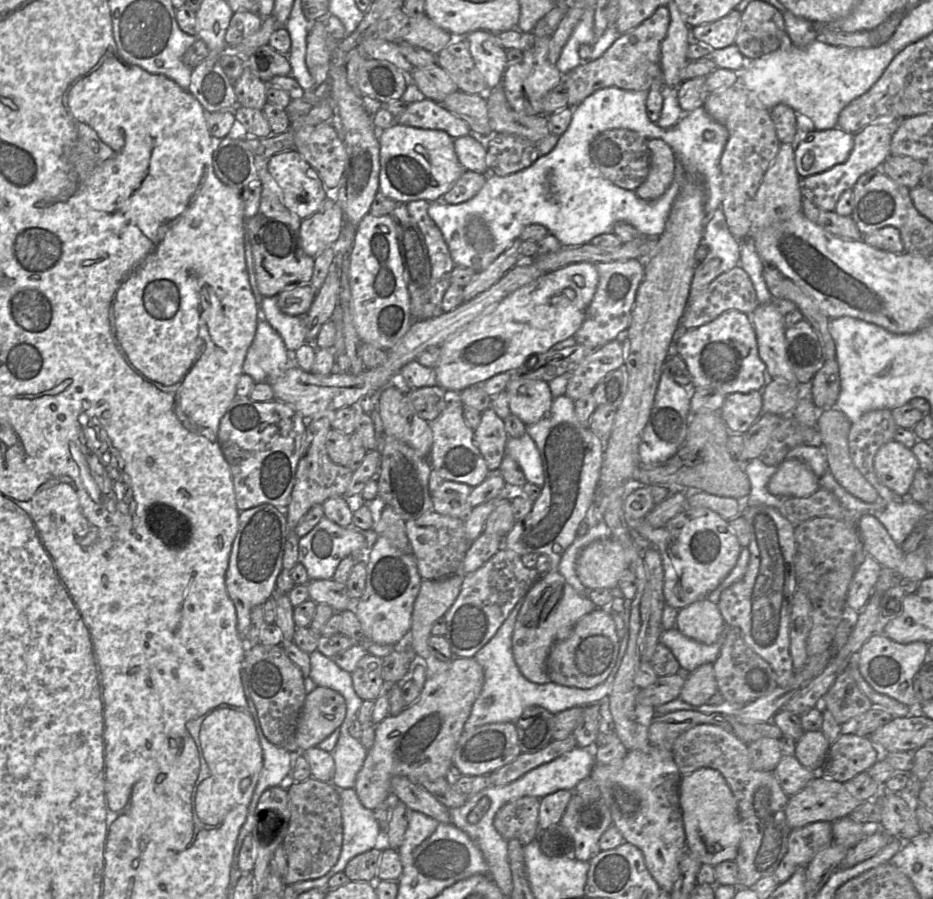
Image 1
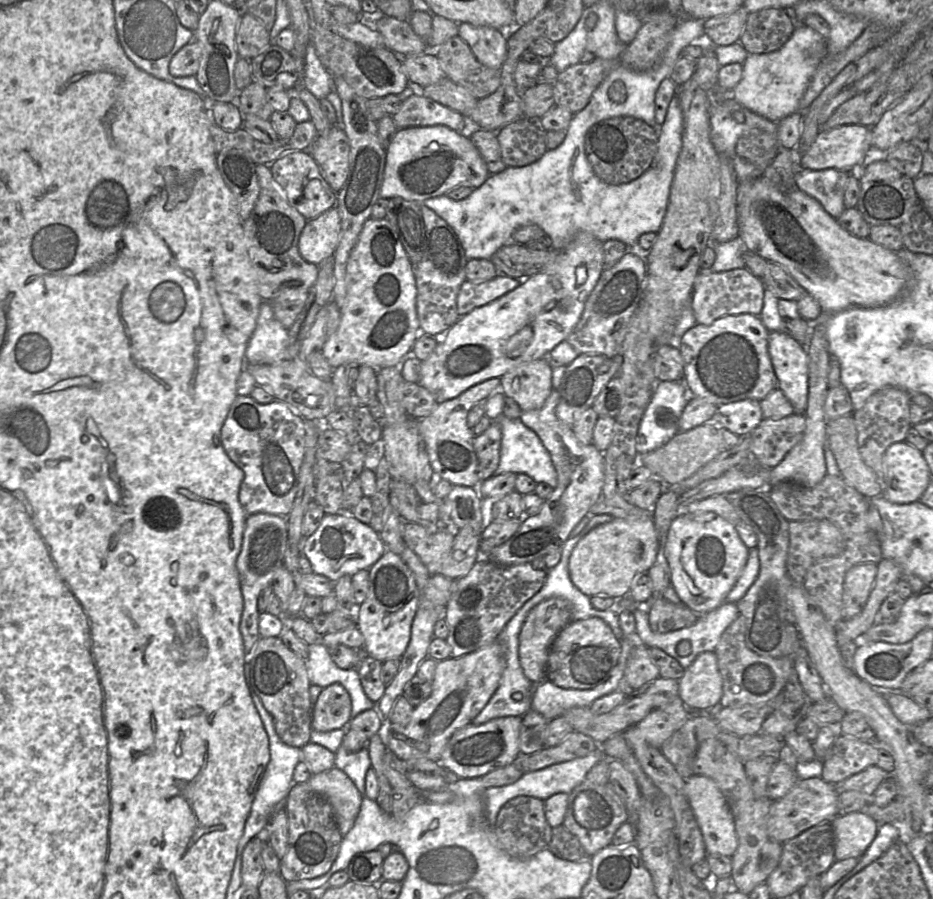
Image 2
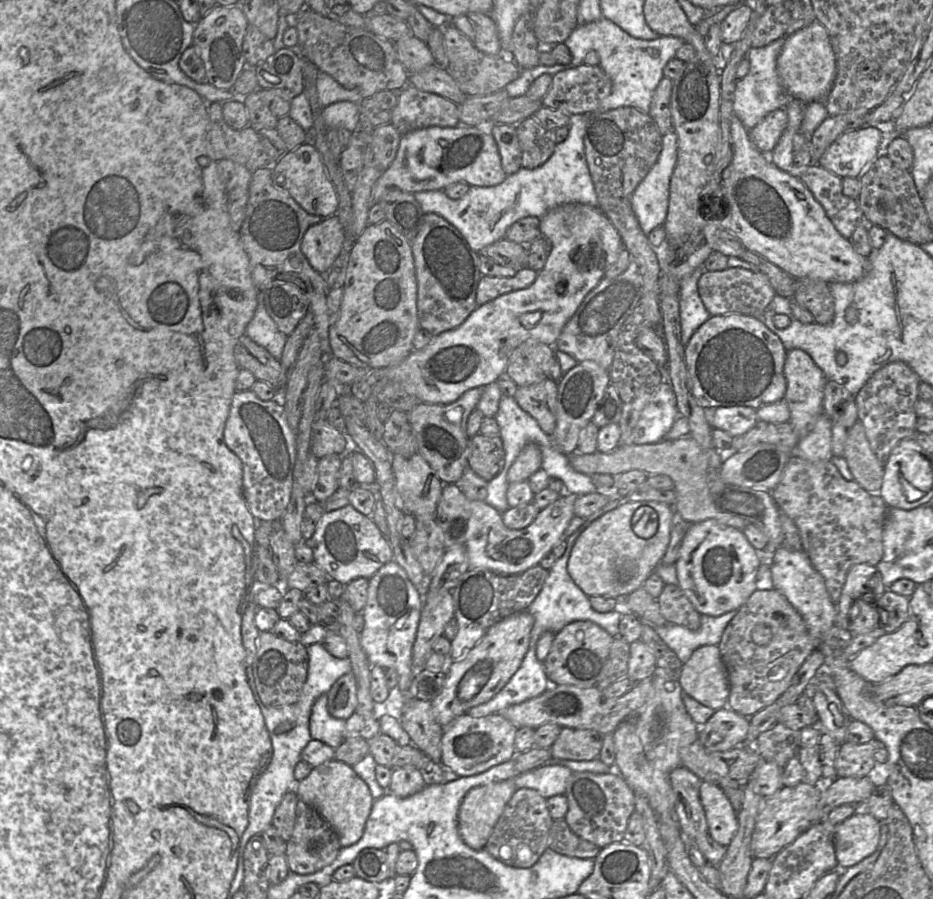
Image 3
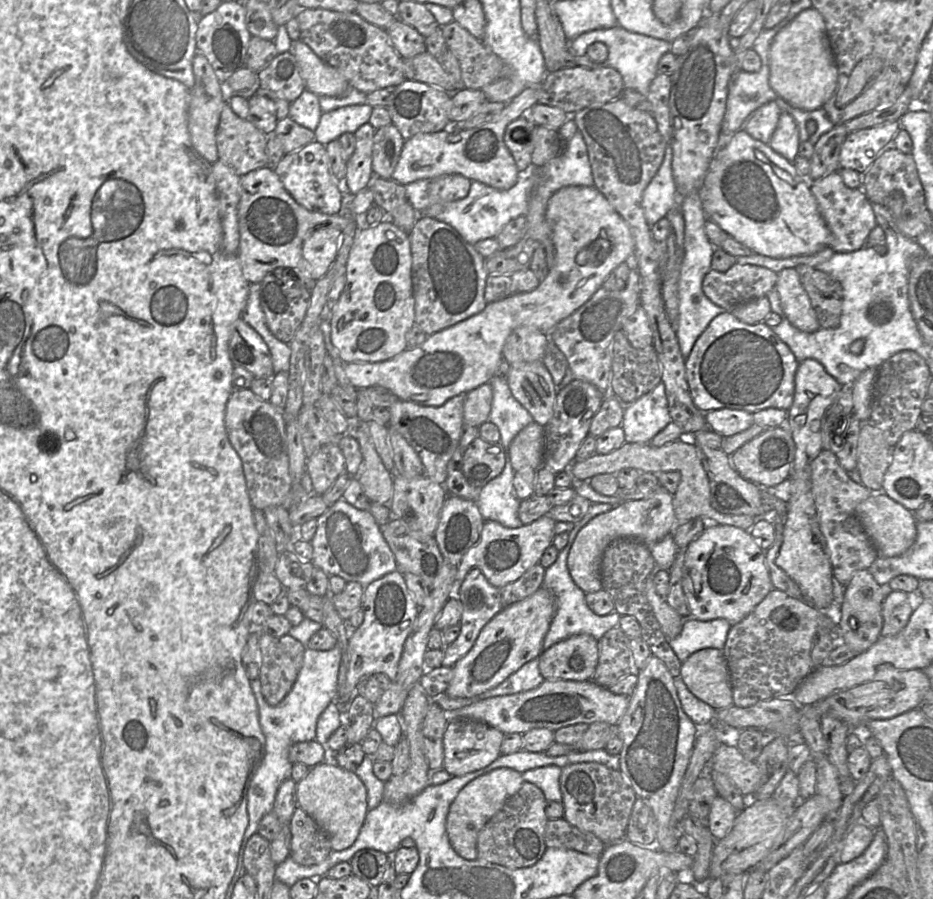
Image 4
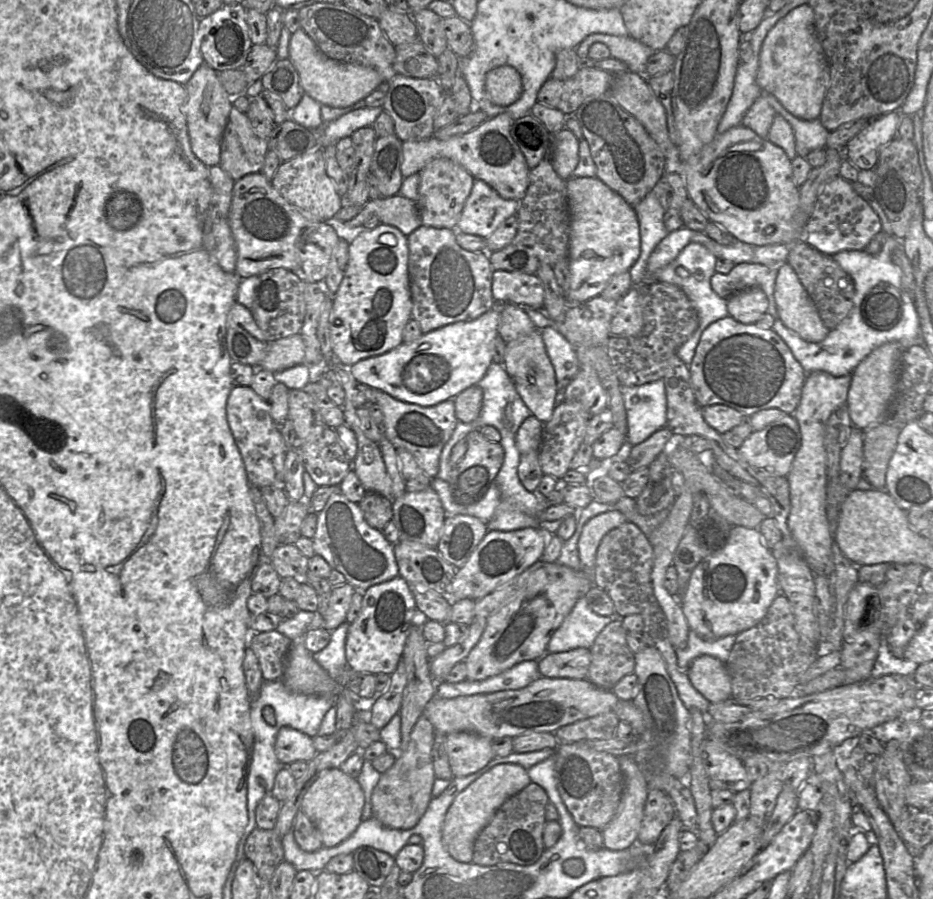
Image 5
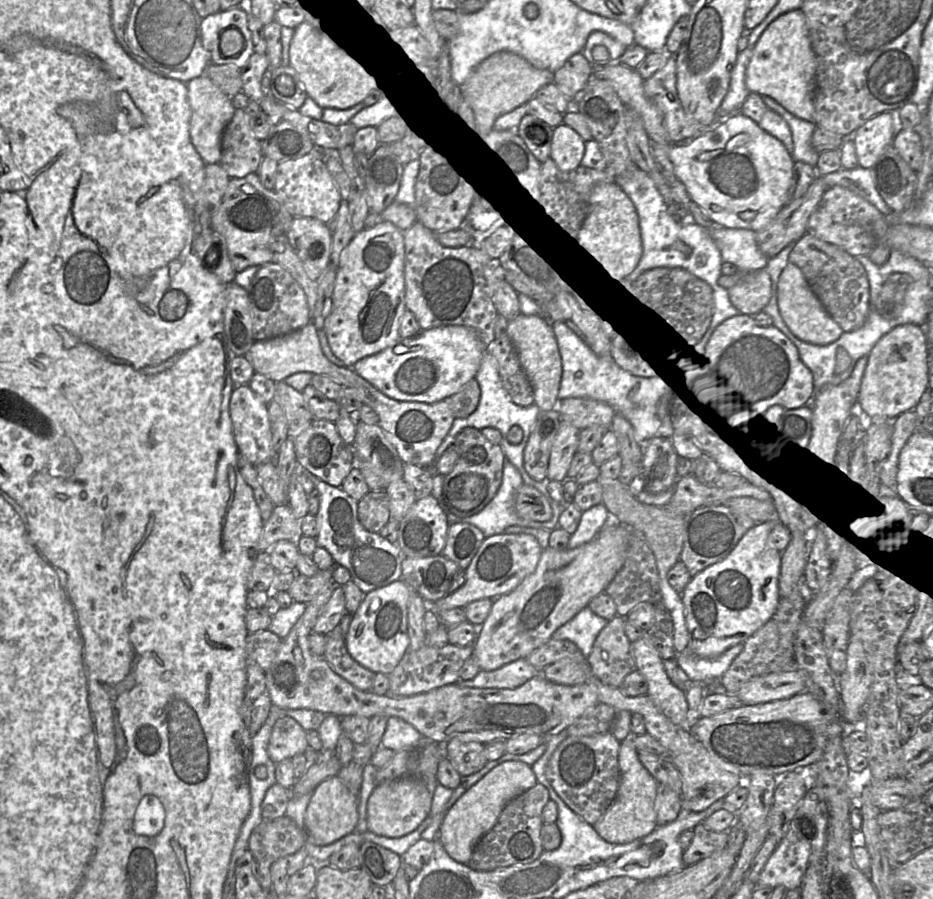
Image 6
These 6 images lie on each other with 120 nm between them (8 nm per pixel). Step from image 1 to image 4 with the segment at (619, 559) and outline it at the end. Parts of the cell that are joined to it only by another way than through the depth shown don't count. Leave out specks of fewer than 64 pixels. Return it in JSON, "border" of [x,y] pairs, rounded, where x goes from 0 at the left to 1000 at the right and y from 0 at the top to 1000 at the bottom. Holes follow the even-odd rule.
{"border":[[[710,541],[696,554],[666,558],[655,568],[638,574],[621,591],[609,617],[608,631],[611,640],[628,661],[640,659],[645,655],[645,618],[656,602],[662,598],[682,598],[696,606],[721,594],[723,586],[721,551]]]}

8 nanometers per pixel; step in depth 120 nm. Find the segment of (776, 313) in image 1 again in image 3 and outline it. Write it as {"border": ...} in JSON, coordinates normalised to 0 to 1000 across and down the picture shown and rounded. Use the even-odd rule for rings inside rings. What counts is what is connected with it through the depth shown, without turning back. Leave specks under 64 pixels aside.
{"border":[[[859,388],[844,390],[840,418],[844,425],[840,444],[847,456],[847,471],[860,487],[868,481],[875,466],[882,458],[883,433],[887,423],[869,396]]]}

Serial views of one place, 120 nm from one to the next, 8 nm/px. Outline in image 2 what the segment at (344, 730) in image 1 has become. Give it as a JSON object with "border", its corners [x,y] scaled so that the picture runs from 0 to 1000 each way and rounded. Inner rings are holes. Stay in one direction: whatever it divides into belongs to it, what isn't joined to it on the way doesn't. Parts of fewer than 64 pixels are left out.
{"border":[[[365,829],[359,839],[359,853],[370,859],[385,881],[392,885],[392,861],[399,853],[393,831],[388,832],[384,836],[374,836]]]}

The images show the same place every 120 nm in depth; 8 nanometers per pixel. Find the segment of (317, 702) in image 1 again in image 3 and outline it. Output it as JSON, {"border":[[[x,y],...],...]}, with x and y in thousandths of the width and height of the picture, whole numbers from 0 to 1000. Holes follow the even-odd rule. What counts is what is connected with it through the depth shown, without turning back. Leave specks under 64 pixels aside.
{"border":[[[377,747],[365,752],[350,770],[352,791],[355,796],[372,801],[383,785],[383,763]]]}

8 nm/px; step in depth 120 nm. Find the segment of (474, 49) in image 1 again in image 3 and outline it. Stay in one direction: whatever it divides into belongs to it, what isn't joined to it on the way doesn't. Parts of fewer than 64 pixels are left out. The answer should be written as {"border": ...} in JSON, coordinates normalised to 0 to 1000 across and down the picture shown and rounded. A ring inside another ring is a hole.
{"border":[[[506,13],[482,21],[513,57],[524,61],[539,60],[533,29],[525,16]]]}

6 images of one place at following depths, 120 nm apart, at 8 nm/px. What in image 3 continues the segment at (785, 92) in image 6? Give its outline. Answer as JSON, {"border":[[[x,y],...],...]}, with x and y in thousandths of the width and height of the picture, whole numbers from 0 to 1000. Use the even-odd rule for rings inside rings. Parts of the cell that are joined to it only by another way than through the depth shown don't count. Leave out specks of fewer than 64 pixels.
{"border":[[[874,21],[847,39],[833,63],[832,77],[840,99],[849,110],[862,115],[882,113],[896,85],[896,63],[885,31]]]}

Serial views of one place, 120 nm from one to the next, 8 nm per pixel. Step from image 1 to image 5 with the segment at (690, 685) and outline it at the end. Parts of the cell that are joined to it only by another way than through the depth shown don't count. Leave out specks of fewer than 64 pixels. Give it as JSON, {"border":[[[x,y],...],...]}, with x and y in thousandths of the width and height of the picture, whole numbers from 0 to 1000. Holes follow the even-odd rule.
{"border":[[[760,729],[749,730],[742,735],[735,750],[744,765],[761,782],[785,775],[782,752],[771,733]]]}

